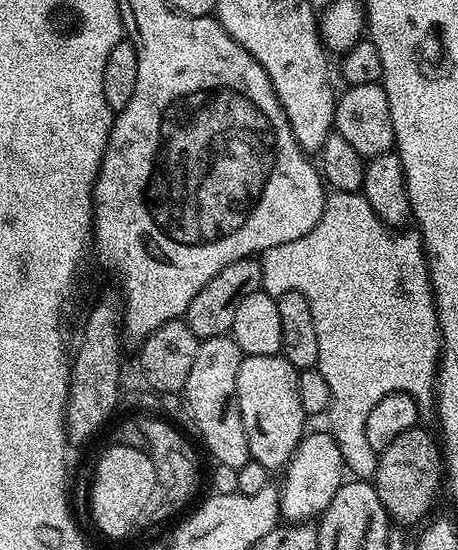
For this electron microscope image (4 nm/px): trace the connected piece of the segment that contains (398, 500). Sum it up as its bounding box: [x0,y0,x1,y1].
[374,426,442,524]

